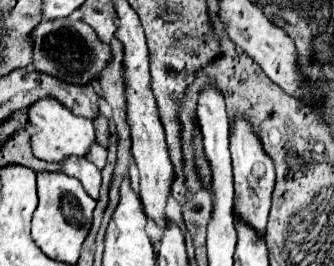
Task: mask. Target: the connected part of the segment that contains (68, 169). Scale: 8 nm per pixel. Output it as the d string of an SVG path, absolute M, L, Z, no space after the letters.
M69 156L61 162L61 166L63 166L65 174L75 176L77 180L81 180L85 192L89 192L89 196L93 196L97 200L99 186L101 186L101 172L93 162L85 160L85 158L79 158L79 156Z

